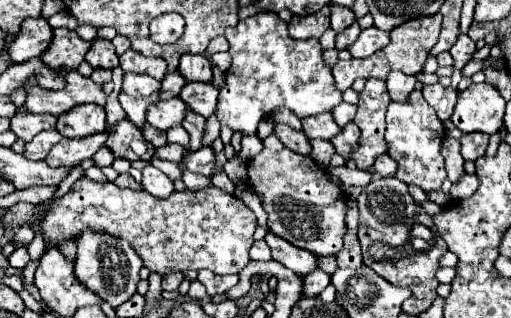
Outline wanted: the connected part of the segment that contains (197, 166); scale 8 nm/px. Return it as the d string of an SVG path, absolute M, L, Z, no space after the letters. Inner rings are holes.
M201 147L199 151L185 151L181 159L181 167L207 177L211 177L213 165L215 165L215 153L211 147Z

